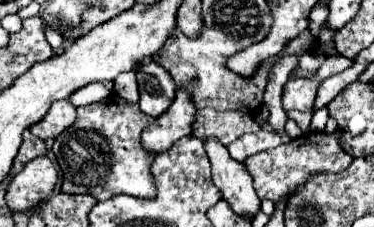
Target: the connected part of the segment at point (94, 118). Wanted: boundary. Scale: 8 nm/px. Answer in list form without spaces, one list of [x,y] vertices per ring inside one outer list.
[[[120,97],[114,101],[98,101],[78,107],[78,119],[54,141],[54,155],[62,169],[62,191],[68,195],[88,193],[98,201],[106,201],[114,195],[126,193],[134,197],[154,197],[154,179],[150,165],[154,155],[146,153],[140,145],[140,133],[154,121],[140,111],[138,105],[130,105]]]

